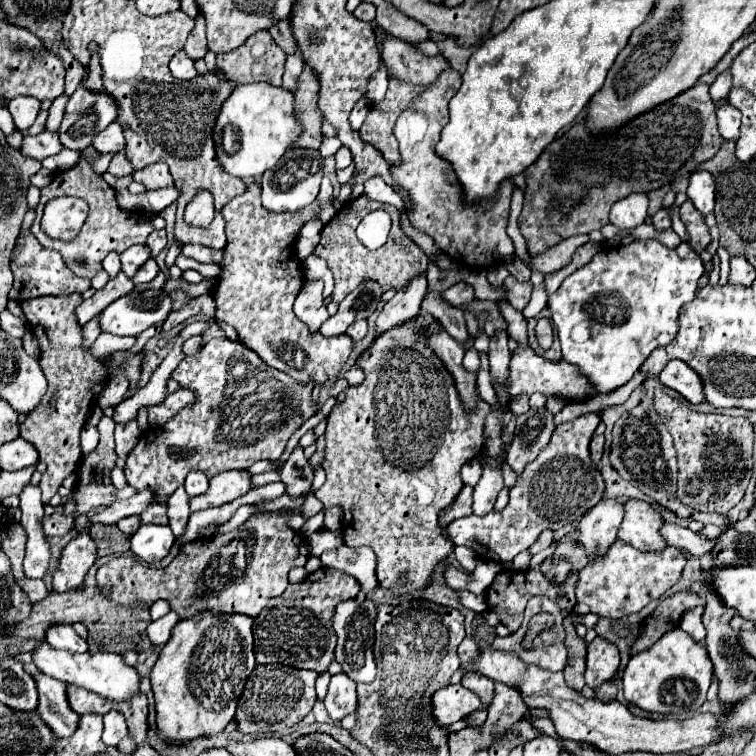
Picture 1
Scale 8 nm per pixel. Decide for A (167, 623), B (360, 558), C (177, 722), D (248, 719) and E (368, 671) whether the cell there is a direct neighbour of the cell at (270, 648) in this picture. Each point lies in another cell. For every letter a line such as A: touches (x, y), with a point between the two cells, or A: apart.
A: apart
B: touches (346, 573)
C: touches (252, 641)
D: touches (289, 666)
E: touches (334, 628)

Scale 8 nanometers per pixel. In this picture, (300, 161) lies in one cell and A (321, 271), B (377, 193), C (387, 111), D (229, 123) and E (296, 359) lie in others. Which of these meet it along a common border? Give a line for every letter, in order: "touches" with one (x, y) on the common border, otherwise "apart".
A: apart
B: apart
C: apart
D: touches (275, 163)
E: touches (275, 211)

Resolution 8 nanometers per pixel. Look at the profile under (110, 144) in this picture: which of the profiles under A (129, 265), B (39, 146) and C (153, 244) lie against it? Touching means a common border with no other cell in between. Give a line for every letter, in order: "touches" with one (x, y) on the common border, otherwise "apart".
A: apart
B: apart
C: apart

